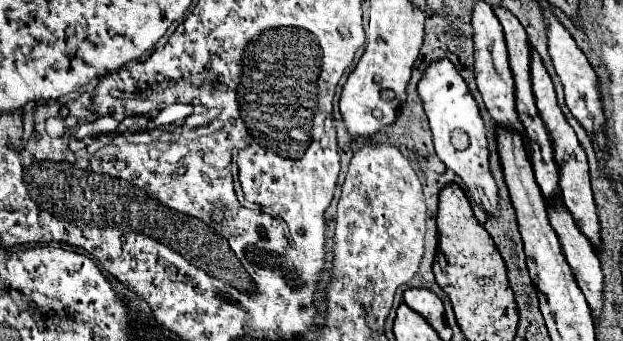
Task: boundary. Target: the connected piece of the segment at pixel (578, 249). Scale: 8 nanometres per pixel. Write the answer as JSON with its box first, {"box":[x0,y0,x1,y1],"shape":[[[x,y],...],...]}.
{"box":[548,207,604,319],"shape":[[[548,207],[548,221],[552,225],[552,229],[556,231],[558,239],[560,239],[560,245],[562,245],[562,251],[564,251],[564,257],[568,261],[568,265],[572,267],[574,271],[574,277],[592,309],[592,315],[598,319],[600,313],[602,313],[602,287],[604,287],[604,275],[602,275],[602,269],[600,269],[600,261],[598,261],[598,255],[594,251],[594,247],[590,247],[590,241],[586,241],[586,235],[582,235],[582,231],[578,231],[572,215],[564,209],[564,207]]]}

